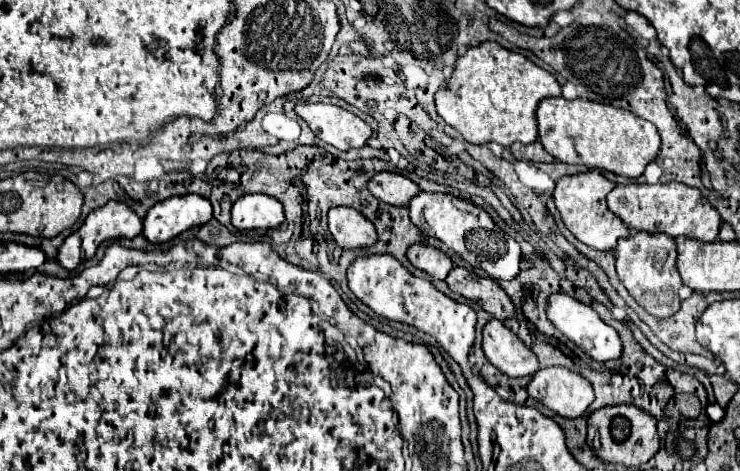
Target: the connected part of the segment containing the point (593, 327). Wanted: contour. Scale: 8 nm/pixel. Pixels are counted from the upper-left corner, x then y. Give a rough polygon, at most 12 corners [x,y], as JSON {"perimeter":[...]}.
{"perimeter":[[548,297],[548,319],[596,361],[618,359],[622,341],[590,305]]}

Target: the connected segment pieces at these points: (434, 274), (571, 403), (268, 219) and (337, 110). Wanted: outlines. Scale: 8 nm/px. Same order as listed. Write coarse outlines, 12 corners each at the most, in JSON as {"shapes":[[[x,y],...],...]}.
{"shapes":[[[408,249],[408,259],[432,279],[446,279],[454,267],[440,249]],[[536,371],[528,395],[562,417],[582,417],[594,399],[582,375]],[[242,195],[232,207],[232,225],[276,229],[284,221],[278,199]],[[298,103],[294,111],[320,141],[364,147],[368,123],[338,105]]]}

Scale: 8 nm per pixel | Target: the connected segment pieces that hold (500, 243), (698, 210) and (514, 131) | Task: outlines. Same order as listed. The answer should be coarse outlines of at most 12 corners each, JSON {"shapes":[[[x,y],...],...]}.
{"shapes":[[[420,191],[410,221],[494,279],[514,279],[520,245],[490,215]],[[684,183],[616,185],[630,229],[716,241],[720,215]],[[486,41],[456,59],[438,115],[468,143],[538,139],[562,89]]]}

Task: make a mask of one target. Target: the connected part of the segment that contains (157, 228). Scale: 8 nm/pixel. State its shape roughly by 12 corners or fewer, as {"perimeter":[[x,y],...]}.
{"perimeter":[[200,195],[168,197],[144,217],[152,243],[212,219]]}

